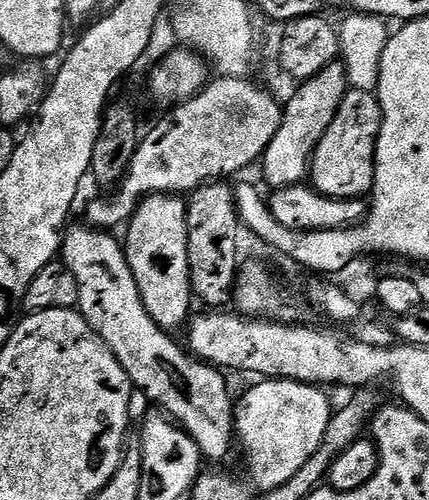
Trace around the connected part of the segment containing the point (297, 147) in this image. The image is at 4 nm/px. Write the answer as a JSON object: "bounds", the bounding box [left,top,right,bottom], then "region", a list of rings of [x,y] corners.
{"bounds":[261,62,349,189],"region":[[[334,62],[324,67],[315,77],[302,81],[299,89],[282,105],[283,117],[273,142],[263,151],[261,165],[263,176],[267,179],[268,189],[288,188],[302,184],[308,179],[311,171],[311,159],[317,150],[317,142],[325,138],[329,122],[337,114],[341,102],[349,91],[347,67],[342,62]]]}

